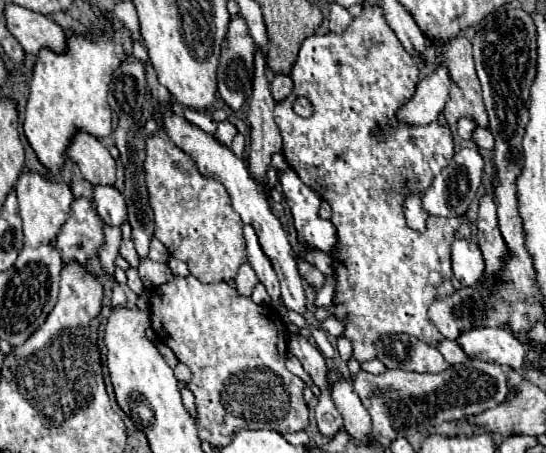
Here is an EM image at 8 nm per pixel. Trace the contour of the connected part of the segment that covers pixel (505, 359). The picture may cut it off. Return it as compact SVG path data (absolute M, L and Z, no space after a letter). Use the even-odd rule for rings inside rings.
M479 327L463 331L457 339L457 345L467 353L469 359L491 361L501 367L527 369L525 365L525 345L513 337L507 329L501 327Z

